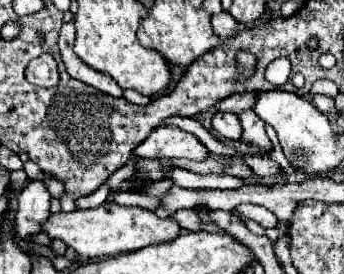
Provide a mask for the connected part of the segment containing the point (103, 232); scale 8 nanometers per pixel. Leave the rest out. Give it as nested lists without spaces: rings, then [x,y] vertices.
[[[103,203],[97,209],[77,209],[73,213],[57,213],[45,221],[43,233],[51,239],[61,239],[67,247],[75,249],[83,257],[115,257],[143,249],[147,245],[169,243],[179,237],[181,227],[171,217],[157,217],[153,211],[141,207],[121,207],[117,203]]]

